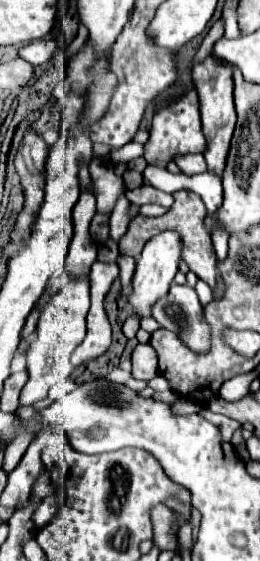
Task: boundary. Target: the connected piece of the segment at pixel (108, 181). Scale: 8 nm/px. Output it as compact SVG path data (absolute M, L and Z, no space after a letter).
M99 158L89 164L89 172L97 190L97 212L111 212L117 202L117 196L123 192L123 180L113 178L111 166L103 164Z

